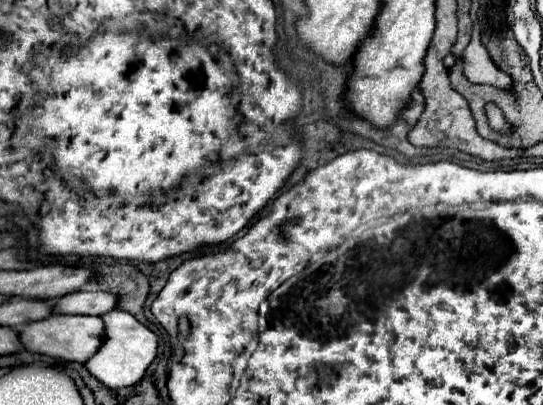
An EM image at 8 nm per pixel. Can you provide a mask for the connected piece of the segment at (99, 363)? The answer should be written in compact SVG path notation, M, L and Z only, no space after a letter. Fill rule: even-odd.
M118 308L102 316L102 320L106 324L104 344L84 366L92 376L96 376L108 388L124 388L124 386L138 384L144 378L146 368L156 358L158 338L144 324L140 324L132 314Z

